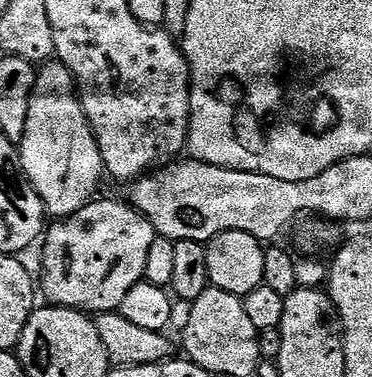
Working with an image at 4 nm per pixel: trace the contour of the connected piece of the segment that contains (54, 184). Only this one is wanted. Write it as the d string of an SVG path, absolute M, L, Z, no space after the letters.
M51 59L37 70L38 78L28 103L28 127L20 146L22 172L40 195L51 218L71 217L99 196L98 184L104 178L100 147L84 115L74 77L64 63Z

